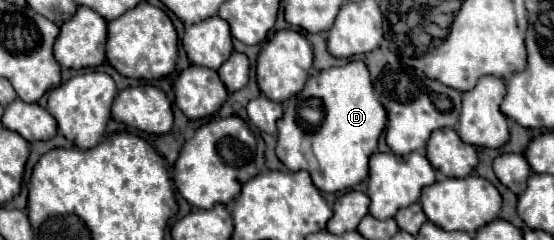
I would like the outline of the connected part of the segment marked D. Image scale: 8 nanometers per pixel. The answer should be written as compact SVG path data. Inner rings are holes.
M350 61L342 67L330 67L330 69L312 73L308 77L308 83L304 85L304 91L300 91L300 95L286 101L284 115L278 123L276 155L290 171L300 171L300 169L308 171L314 185L320 191L326 191L326 193L344 191L352 185L358 185L360 181L364 181L368 177L368 159L376 151L378 137L384 131L386 121L388 121L388 111L384 111L384 105L376 99L372 77L370 77L368 65L364 61ZM308 97L318 97L318 99L322 99L322 105L324 105L324 121L320 123L320 127L314 133L306 133L296 121L298 99L308 99Z

